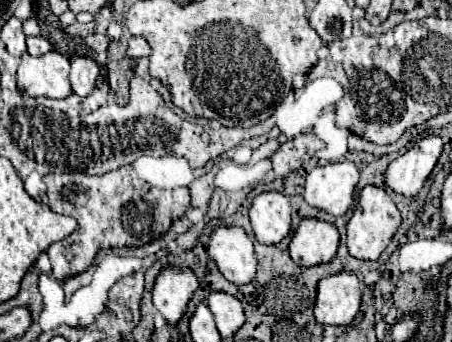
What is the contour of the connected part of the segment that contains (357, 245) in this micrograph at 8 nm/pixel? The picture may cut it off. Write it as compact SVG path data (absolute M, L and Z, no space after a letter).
M373 185L363 187L357 209L353 211L353 217L347 223L349 255L353 255L355 259L363 259L363 261L379 259L379 255L387 249L387 245L389 245L391 237L395 235L395 231L399 229L399 225L401 225L401 213L395 207L395 203L391 201L391 197L385 193L385 189L373 187Z

